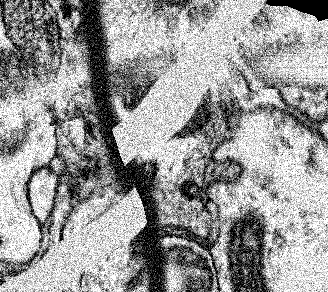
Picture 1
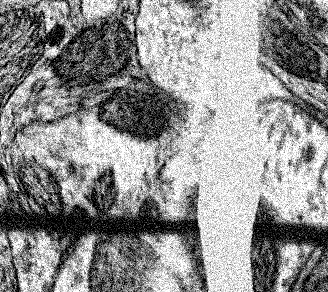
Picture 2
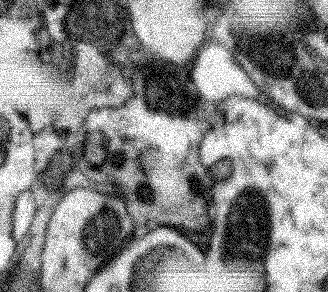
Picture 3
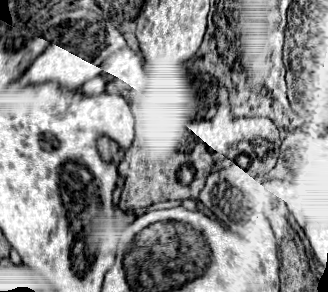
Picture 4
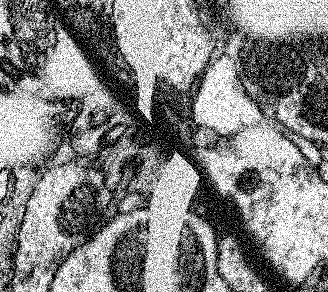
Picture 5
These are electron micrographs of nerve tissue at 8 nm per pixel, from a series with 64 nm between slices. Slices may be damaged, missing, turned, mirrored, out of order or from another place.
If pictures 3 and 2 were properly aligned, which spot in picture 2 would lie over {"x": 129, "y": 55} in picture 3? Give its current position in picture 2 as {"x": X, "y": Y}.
{"x": 133, "y": 83}

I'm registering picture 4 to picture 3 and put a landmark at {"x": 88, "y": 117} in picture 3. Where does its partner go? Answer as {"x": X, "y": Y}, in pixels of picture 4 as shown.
{"x": 270, "y": 123}

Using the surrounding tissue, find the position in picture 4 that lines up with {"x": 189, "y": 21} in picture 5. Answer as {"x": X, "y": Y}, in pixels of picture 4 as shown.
{"x": 165, "y": 11}

